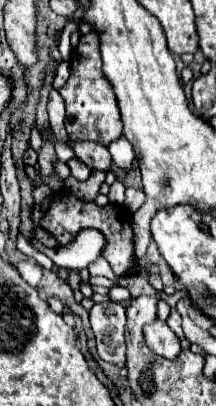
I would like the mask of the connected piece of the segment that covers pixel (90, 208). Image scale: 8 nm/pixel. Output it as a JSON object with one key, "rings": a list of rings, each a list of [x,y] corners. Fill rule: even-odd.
{"rings":[[[68,191],[56,193],[52,197],[48,209],[40,217],[40,227],[46,229],[58,241],[58,245],[62,245],[62,247],[68,245],[70,241],[74,241],[74,235],[78,235],[78,231],[88,229],[88,227],[98,229],[106,237],[106,249],[102,249],[102,257],[110,263],[112,271],[116,275],[124,275],[134,265],[134,233],[132,233],[132,227],[130,227],[130,217],[118,205],[108,203],[106,207],[98,207],[96,203],[82,201]]]}

